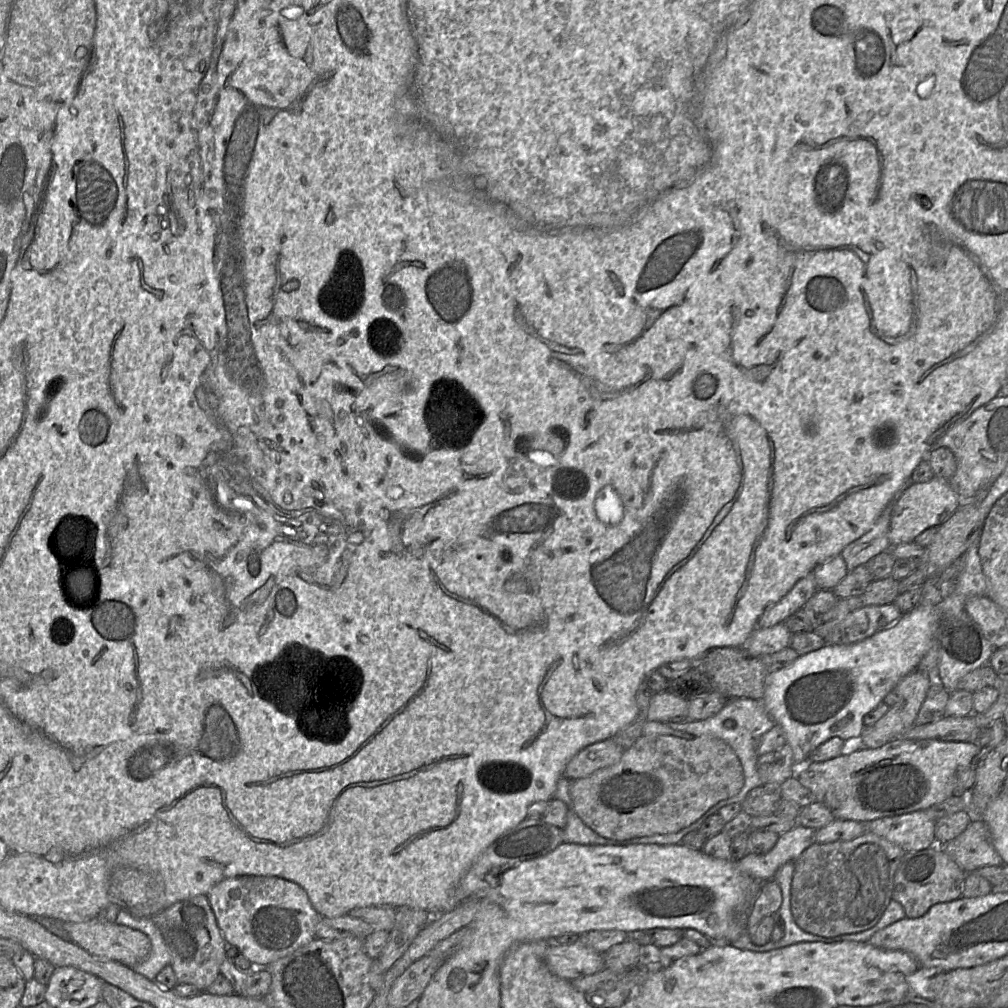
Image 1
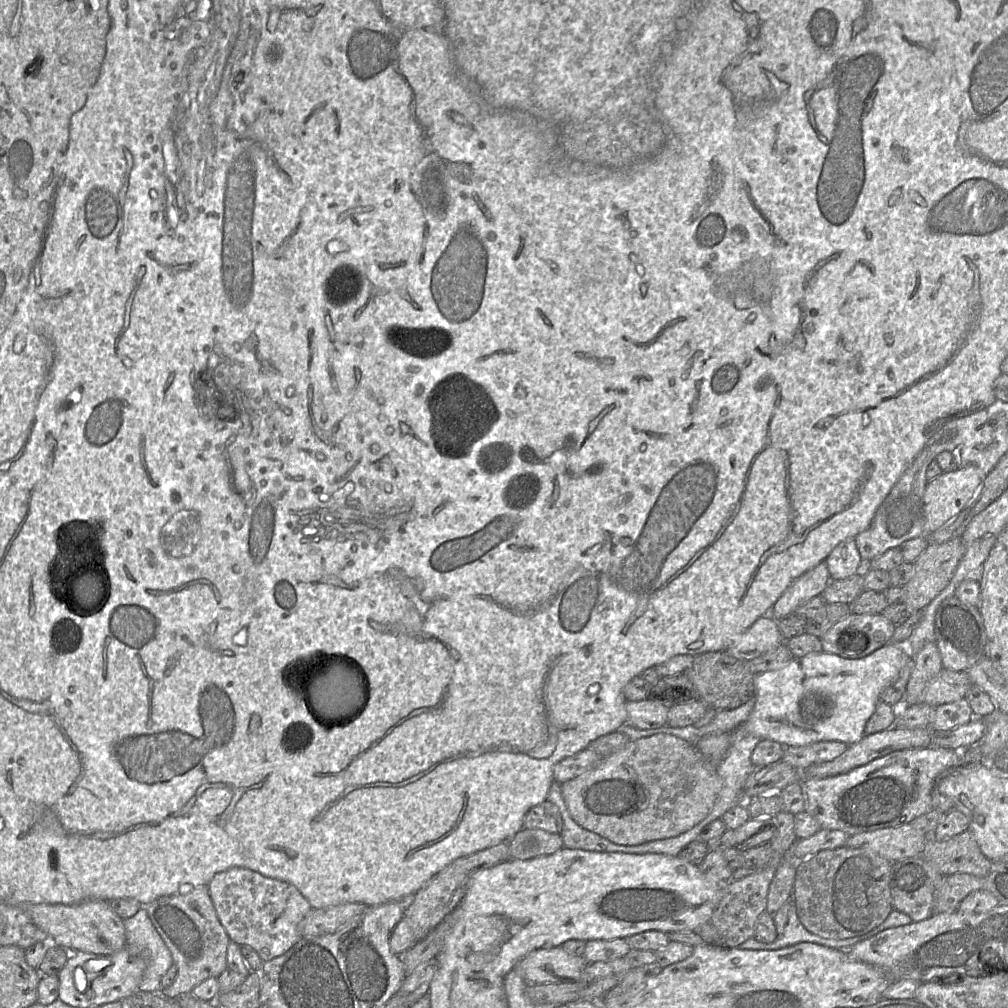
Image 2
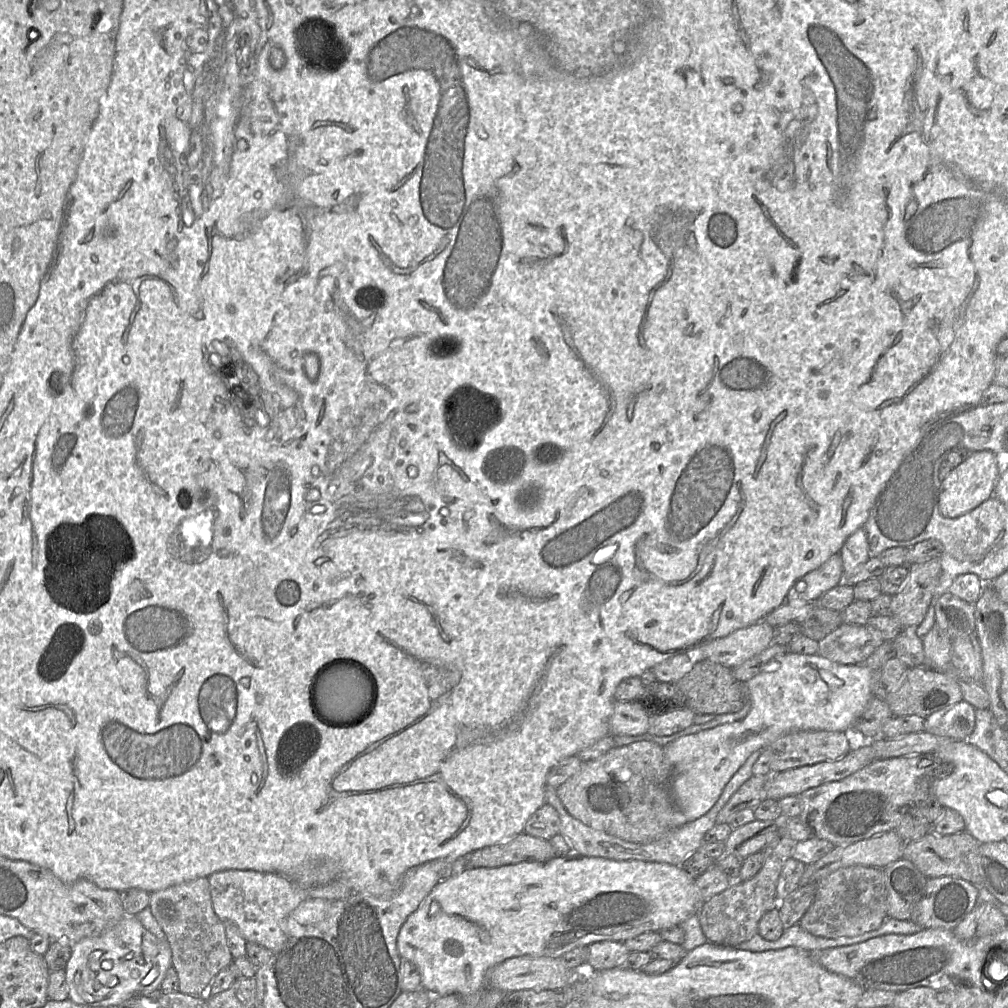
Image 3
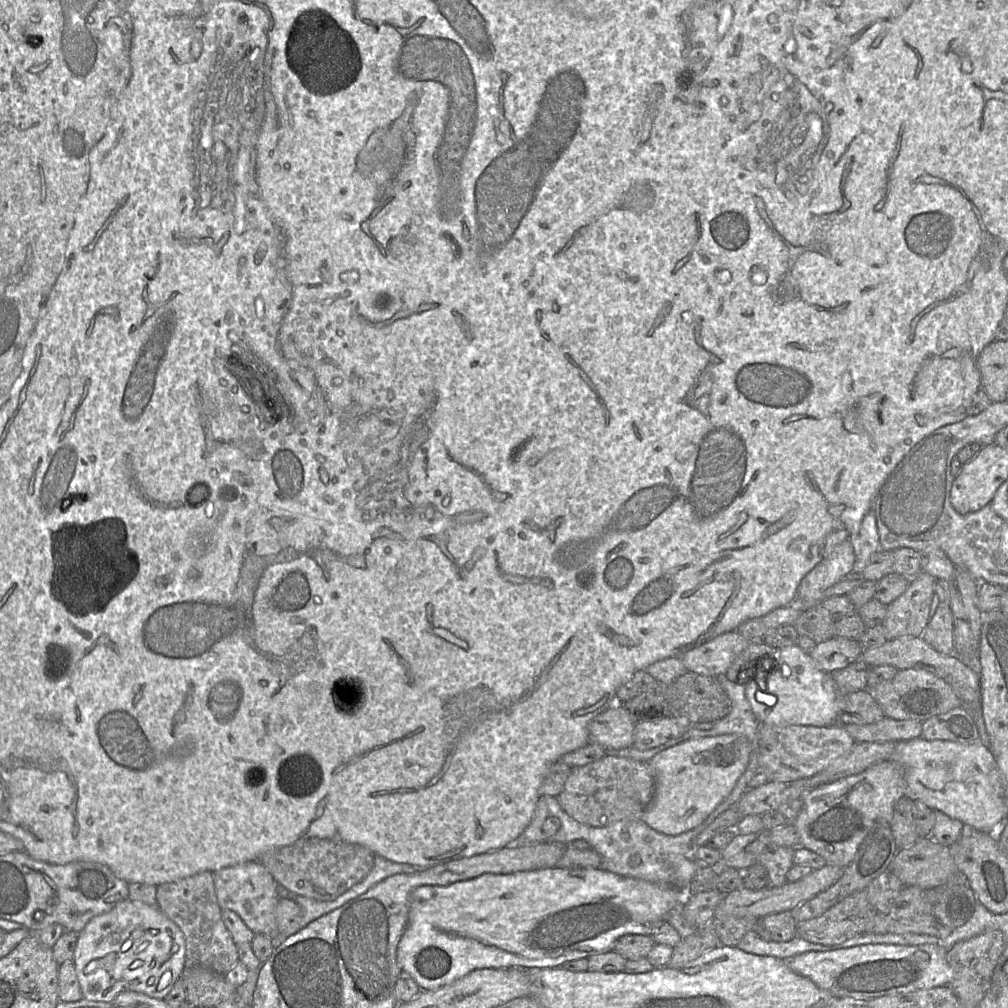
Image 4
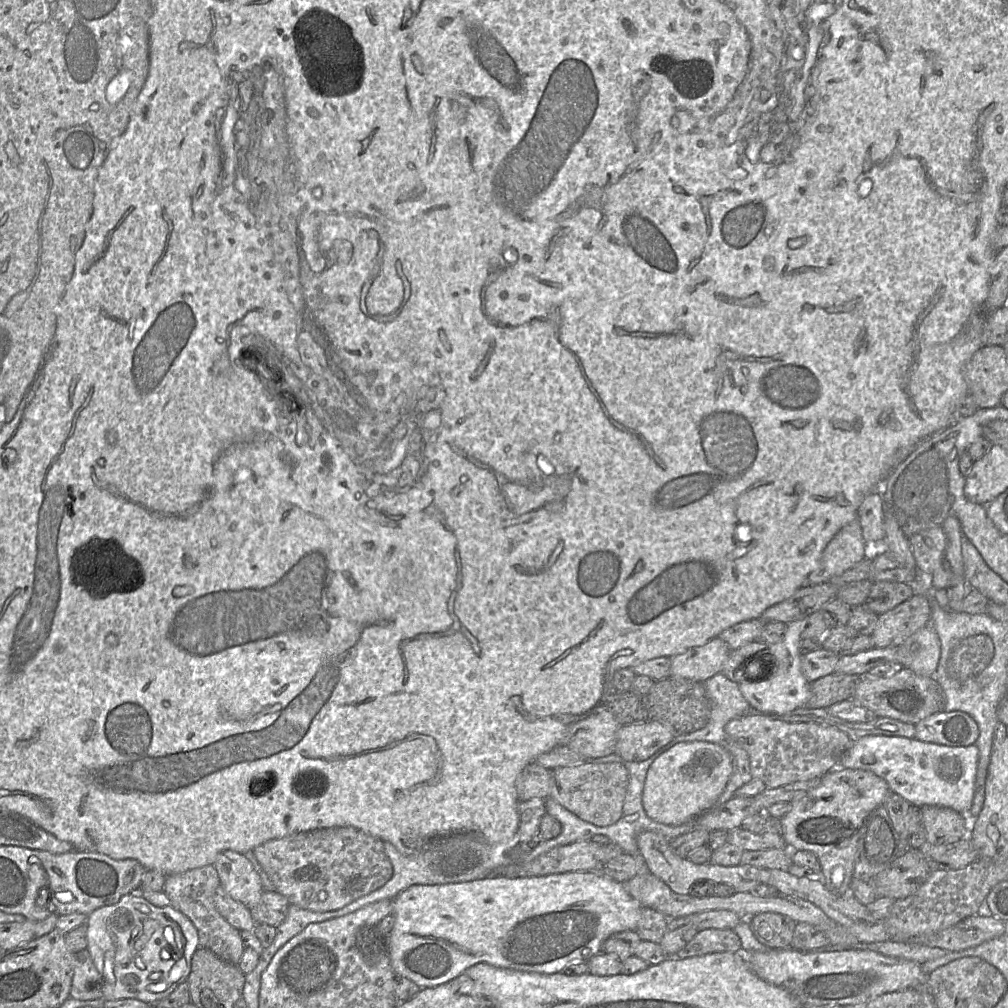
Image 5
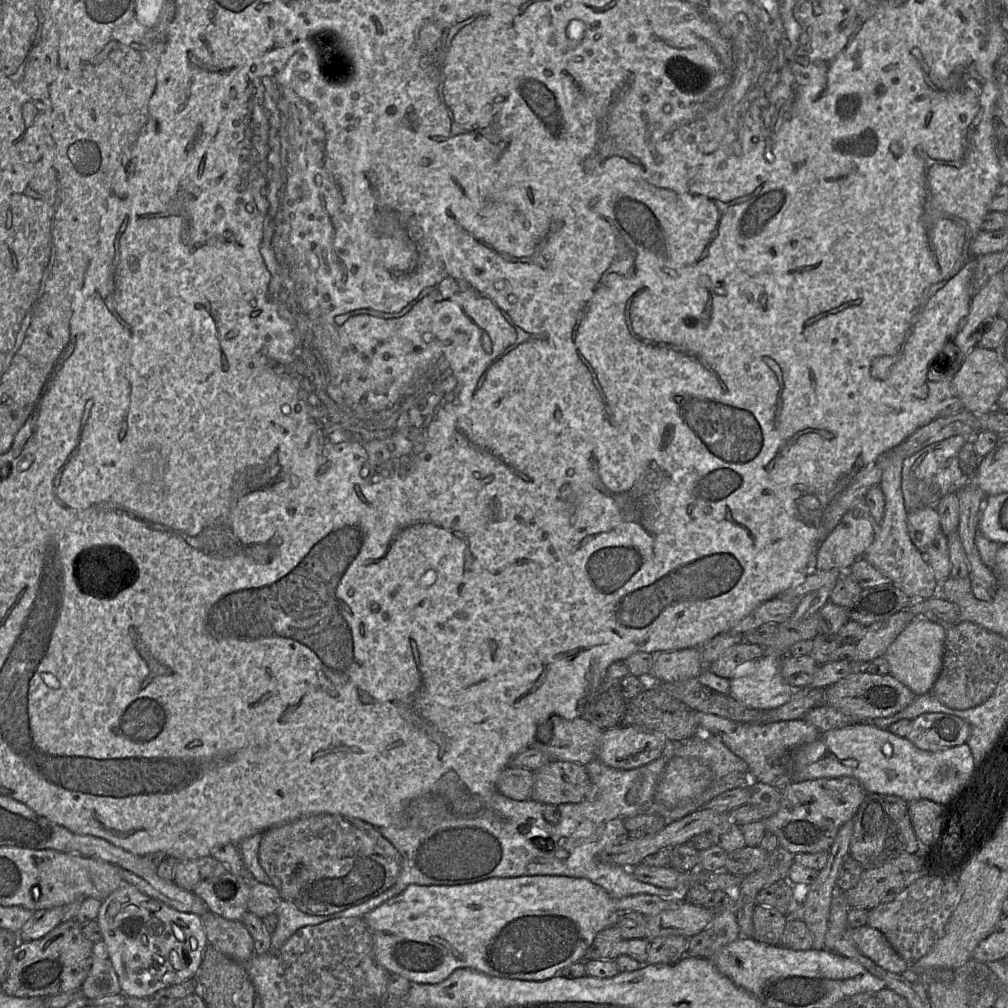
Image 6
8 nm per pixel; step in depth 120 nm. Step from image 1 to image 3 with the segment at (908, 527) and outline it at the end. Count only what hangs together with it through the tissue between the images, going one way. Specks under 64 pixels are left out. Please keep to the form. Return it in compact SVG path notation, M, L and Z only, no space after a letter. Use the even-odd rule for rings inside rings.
M983 450L973 452L969 458L955 467L941 482L939 510L945 518L958 518L994 496L1001 475L997 455Z

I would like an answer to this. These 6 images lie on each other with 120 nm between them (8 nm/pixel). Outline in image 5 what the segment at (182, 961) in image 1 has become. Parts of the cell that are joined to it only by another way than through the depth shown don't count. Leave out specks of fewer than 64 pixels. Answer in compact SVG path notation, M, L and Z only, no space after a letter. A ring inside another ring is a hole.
M207 865L166 876L162 891L169 898L171 906L187 917L196 928L200 948L211 950L228 963L238 964L245 946L241 939L241 931L230 925L216 909L214 896L219 886L217 871L213 865Z

